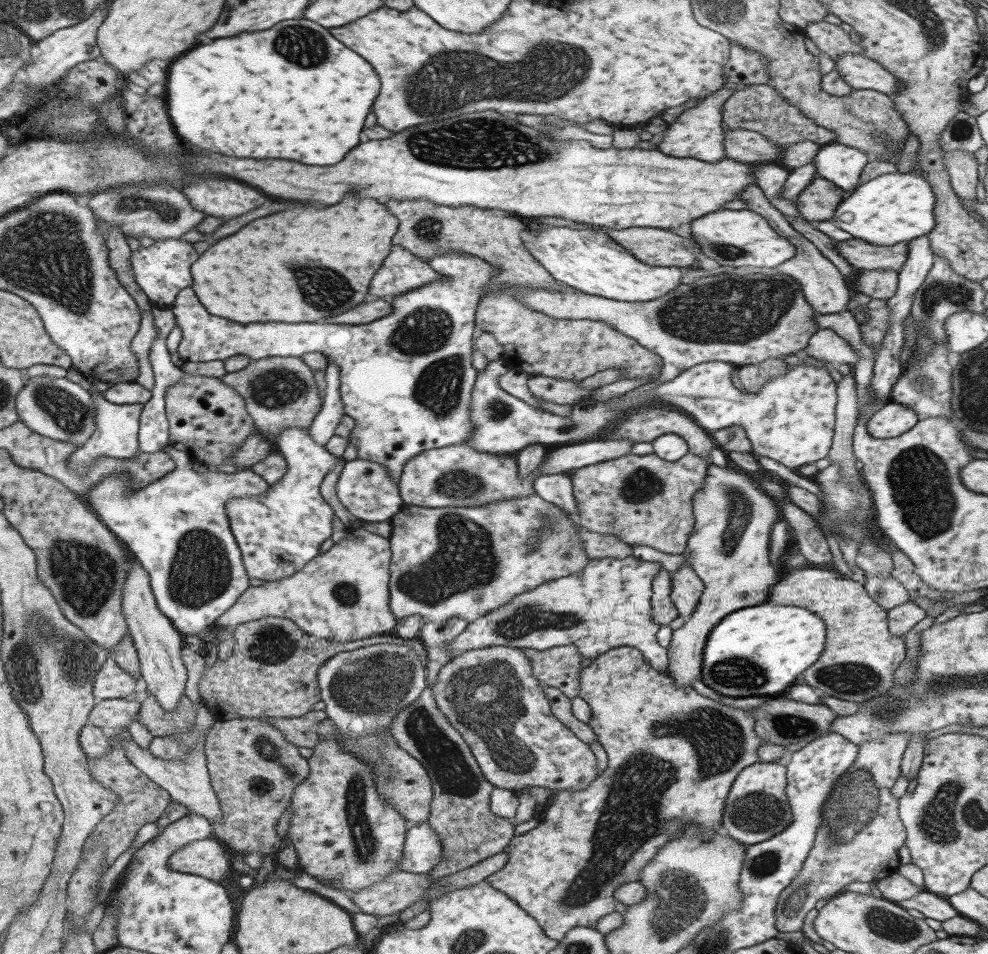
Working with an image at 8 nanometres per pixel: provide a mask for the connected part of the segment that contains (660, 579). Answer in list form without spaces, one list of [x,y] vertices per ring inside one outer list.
[[[663,568],[651,580],[651,620],[660,626],[667,625],[678,616],[678,612],[670,599],[670,582],[669,573]]]

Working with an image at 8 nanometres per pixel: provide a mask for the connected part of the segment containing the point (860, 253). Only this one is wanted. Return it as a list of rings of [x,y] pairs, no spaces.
[[[850,237],[849,240],[835,241],[833,245],[837,247],[839,255],[857,271],[895,270],[898,272],[907,258],[907,244],[907,241],[903,241],[894,245],[879,246]]]

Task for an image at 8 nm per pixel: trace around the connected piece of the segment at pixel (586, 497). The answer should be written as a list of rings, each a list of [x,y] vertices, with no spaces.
[[[689,452],[675,462],[667,462],[653,453],[629,453],[582,466],[573,470],[570,478],[578,506],[576,522],[595,533],[615,535],[629,546],[649,546],[679,556],[694,528],[692,499],[703,487],[708,466],[703,458]]]

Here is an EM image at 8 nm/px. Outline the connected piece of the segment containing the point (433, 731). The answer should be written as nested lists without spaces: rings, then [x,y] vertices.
[[[426,686],[425,690],[422,690],[417,697],[417,700],[414,700],[395,714],[395,718],[391,720],[389,726],[391,726],[389,732],[395,738],[397,746],[401,750],[405,750],[412,758],[415,758],[426,770],[433,789],[429,816],[426,822],[439,835],[441,858],[439,858],[439,864],[429,872],[430,878],[435,880],[459,872],[505,850],[514,836],[513,824],[511,821],[499,816],[493,816],[489,812],[489,795],[491,795],[493,786],[483,778],[483,774],[480,774],[480,769],[474,760],[474,756],[471,754],[465,740],[461,738],[459,731],[448,723],[443,713],[436,707],[432,691]]]

